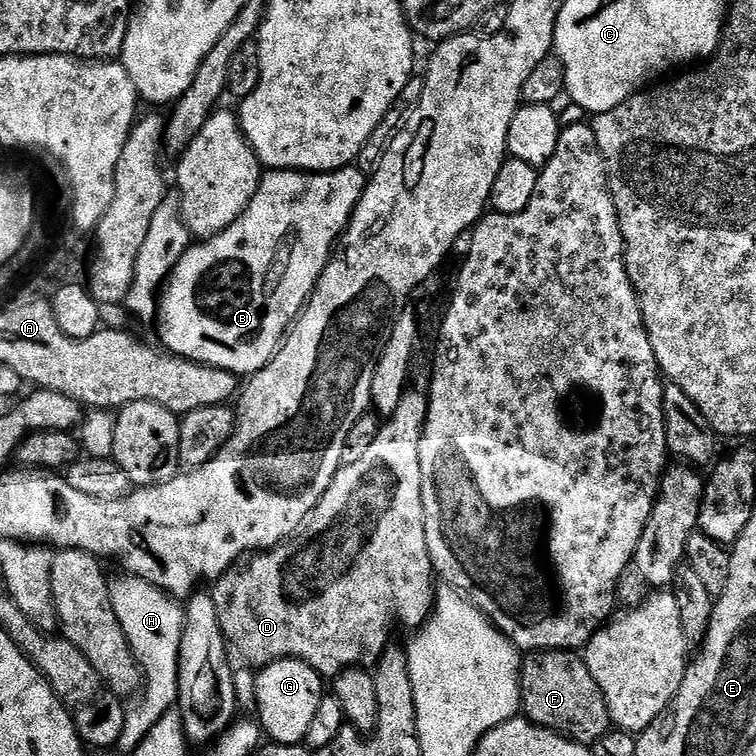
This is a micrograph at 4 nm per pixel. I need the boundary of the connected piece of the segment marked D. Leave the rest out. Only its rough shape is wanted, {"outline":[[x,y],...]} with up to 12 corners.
{"outline":[[418,376],[299,532],[211,585],[245,665],[321,677],[419,630]]}

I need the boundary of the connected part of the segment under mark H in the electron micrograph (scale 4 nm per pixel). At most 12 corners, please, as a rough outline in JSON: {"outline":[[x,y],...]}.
{"outline":[[120,574],[108,593],[144,673],[119,751],[177,707],[179,599]]}

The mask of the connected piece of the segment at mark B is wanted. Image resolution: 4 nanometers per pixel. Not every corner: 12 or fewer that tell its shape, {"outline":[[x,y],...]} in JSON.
{"outline":[[269,171],[158,297],[159,343],[261,372],[365,183]]}

